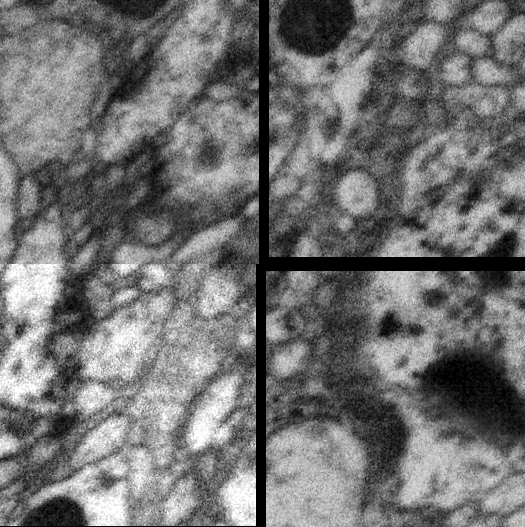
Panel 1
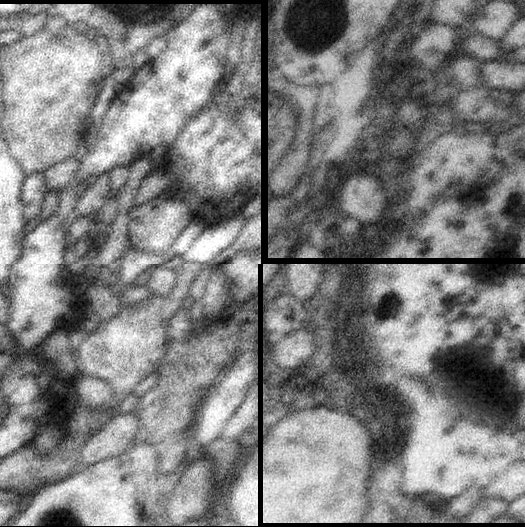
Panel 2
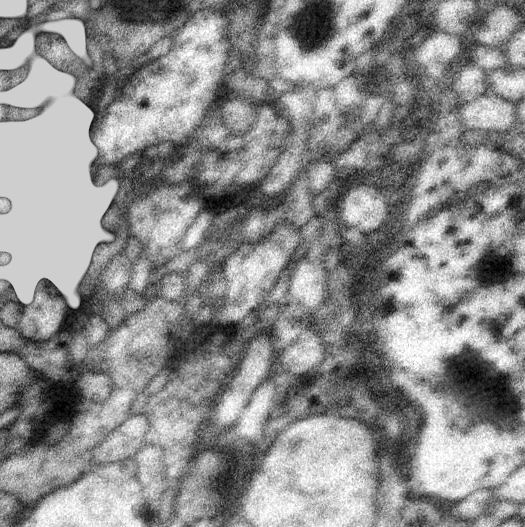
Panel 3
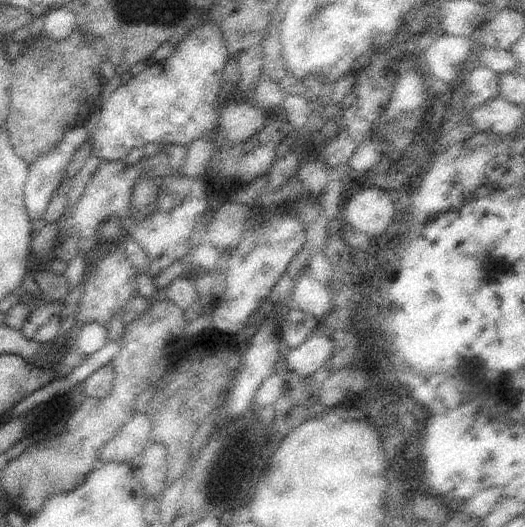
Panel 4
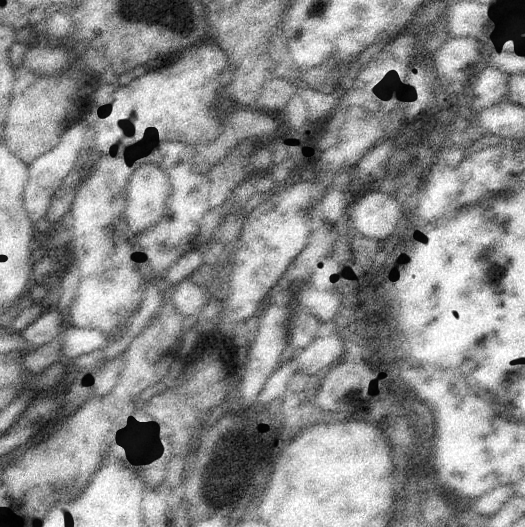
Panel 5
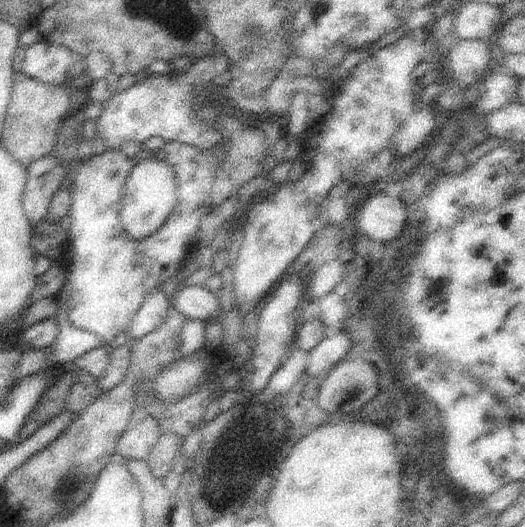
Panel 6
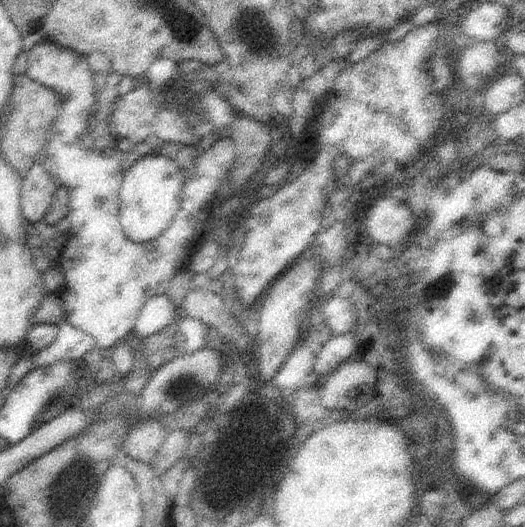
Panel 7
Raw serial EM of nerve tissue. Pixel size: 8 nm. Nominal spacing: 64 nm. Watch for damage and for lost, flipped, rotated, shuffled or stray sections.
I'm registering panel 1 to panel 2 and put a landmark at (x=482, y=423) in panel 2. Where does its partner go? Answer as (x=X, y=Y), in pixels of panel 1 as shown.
(x=485, y=435)

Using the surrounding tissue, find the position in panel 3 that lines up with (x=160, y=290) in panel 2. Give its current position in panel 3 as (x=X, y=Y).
(x=165, y=291)

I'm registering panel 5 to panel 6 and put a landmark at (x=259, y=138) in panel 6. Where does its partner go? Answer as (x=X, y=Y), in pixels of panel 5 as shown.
(x=259, y=138)

